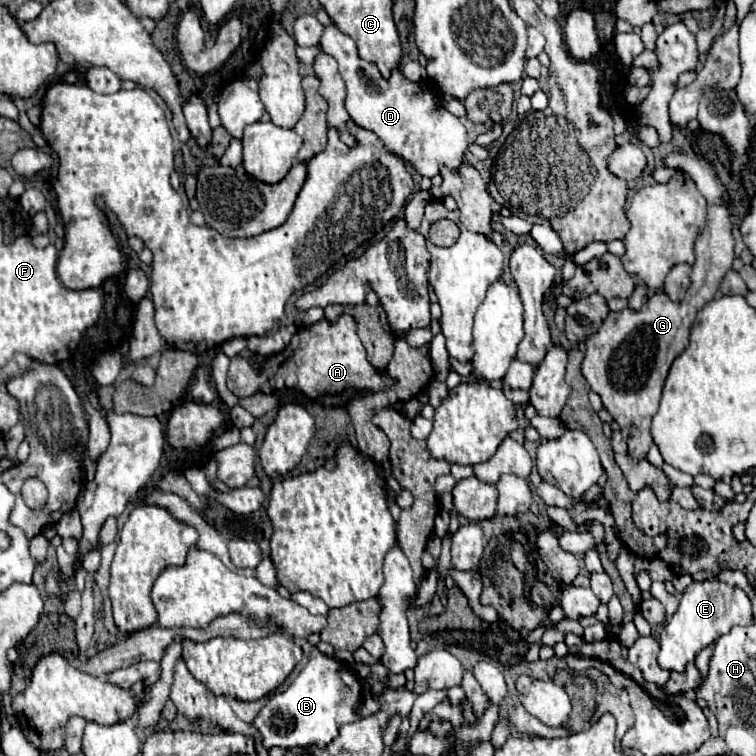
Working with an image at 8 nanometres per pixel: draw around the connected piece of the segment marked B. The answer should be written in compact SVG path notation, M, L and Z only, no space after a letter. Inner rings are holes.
M314 649L308 657L308 665L304 667L304 671L300 671L292 685L284 693L274 693L268 697L266 705L256 715L254 725L262 733L266 749L274 745L282 749L292 749L306 747L310 743L320 743L320 747L324 747L338 735L340 725L356 721L360 717L356 713L356 707L360 703L360 691L362 685L354 671ZM344 673L352 673L352 687L346 685Z

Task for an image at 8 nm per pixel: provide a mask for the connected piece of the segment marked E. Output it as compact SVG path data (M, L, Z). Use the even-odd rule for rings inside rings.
M700 581L686 587L682 593L678 611L666 621L666 627L660 633L660 653L658 665L668 671L686 671L686 663L694 661L696 653L712 645L720 635L728 633L734 625L752 623L752 603L740 587L732 587L720 581Z

